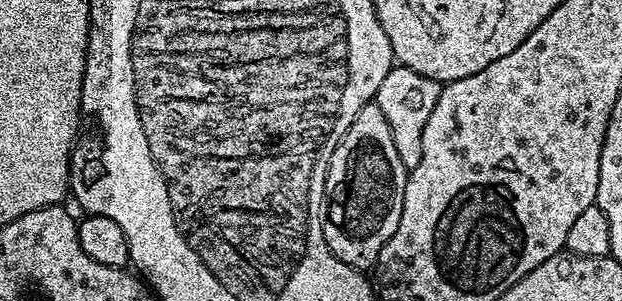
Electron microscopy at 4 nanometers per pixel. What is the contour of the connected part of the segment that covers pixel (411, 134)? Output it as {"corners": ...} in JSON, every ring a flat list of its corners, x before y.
{"corners":[[394,64,393,68,387,71,387,79,379,83,375,103,379,111,383,111,387,127,391,127,391,139,395,142,395,151,407,171,414,169,423,155,423,127,427,127,427,119,431,119,435,103,439,103,442,88,442,82,427,79,427,75,419,75,419,71,411,71,398,64]]}

